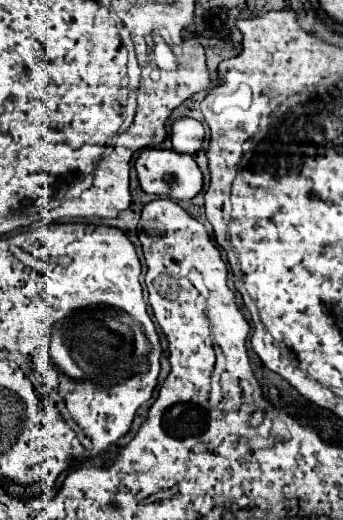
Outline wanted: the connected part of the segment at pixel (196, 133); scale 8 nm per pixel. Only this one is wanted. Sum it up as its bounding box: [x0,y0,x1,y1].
[171,117,205,155]

